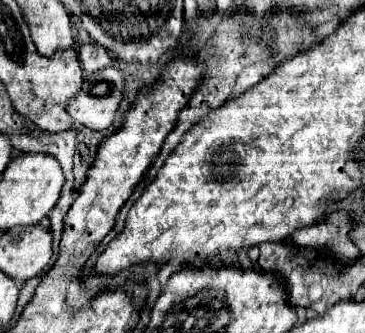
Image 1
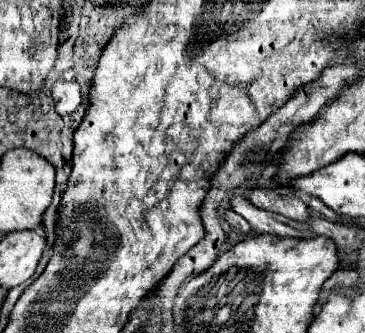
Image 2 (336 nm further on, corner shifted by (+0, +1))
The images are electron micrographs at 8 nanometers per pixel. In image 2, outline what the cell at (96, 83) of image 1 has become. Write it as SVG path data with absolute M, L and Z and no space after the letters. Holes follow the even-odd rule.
M59 80L53 84L51 92L53 92L53 100L55 100L55 112L59 116L73 114L81 106L81 92L79 92L79 84L75 80L73 82Z

